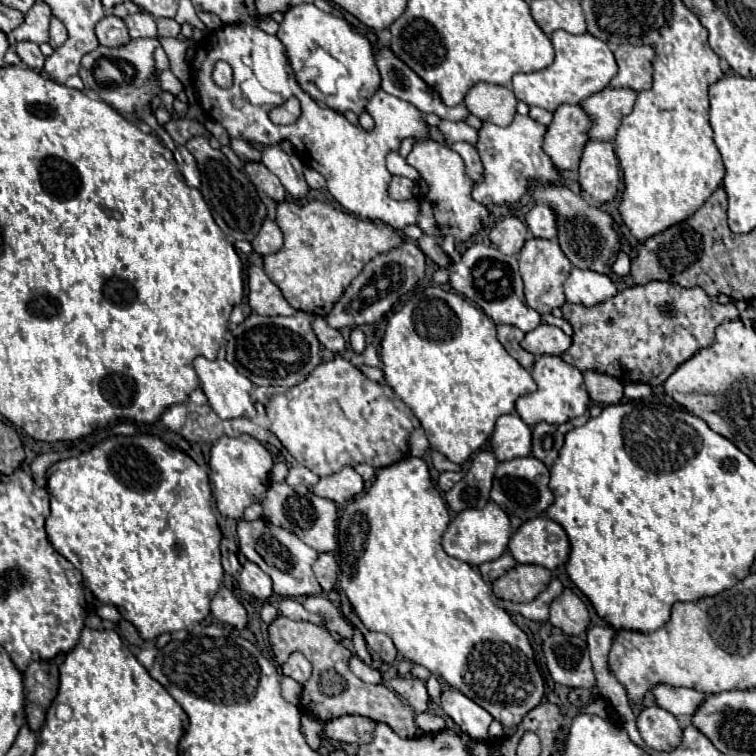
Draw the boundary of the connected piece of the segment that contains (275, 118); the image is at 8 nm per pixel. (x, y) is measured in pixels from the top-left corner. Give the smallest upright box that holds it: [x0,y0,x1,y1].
[269,97,301,125]

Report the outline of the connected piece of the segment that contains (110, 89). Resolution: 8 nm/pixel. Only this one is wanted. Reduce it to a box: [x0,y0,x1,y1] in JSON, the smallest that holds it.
[81,37,161,129]

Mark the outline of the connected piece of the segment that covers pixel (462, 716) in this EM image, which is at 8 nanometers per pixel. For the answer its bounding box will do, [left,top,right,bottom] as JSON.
[441,689,493,741]

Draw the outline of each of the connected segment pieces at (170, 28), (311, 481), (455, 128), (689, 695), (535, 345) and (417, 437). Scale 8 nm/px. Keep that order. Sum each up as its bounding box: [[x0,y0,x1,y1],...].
[[157,19,181,37],[287,463,319,487],[439,121,477,145],[653,685,705,717],[521,325,571,355],[409,427,429,457]]

